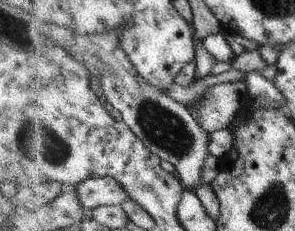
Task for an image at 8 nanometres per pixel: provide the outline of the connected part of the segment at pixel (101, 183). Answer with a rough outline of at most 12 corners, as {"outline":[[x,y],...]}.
{"outline":[[111,176],[89,178],[77,191],[89,211],[130,198]]}

